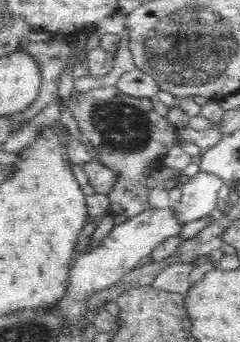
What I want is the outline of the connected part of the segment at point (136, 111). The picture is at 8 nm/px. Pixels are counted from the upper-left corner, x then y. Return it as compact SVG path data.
M116 85L97 87L80 95L73 92L68 108L81 134L96 150L98 162L119 174L117 186L108 195L111 200L110 212L129 219L152 209L145 180L153 162L165 156L174 144L177 129L155 111L150 98L127 96Z

